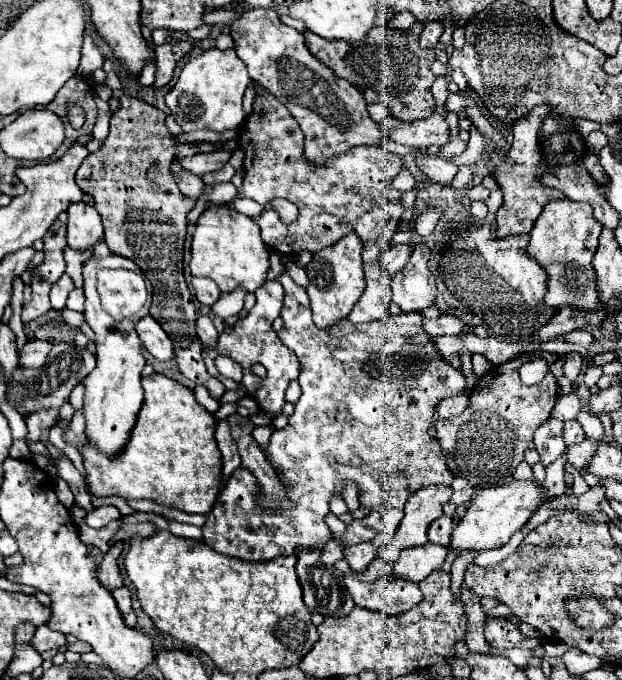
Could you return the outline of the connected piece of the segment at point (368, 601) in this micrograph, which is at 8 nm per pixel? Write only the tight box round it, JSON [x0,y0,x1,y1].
[344,570,422,616]

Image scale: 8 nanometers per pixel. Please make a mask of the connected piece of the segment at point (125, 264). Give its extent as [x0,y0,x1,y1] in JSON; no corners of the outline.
[84,254,146,456]

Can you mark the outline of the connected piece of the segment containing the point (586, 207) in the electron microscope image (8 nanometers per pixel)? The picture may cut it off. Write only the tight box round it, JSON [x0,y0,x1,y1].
[528,200,602,312]

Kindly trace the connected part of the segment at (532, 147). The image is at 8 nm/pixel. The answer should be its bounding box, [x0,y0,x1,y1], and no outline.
[506,104,550,166]

